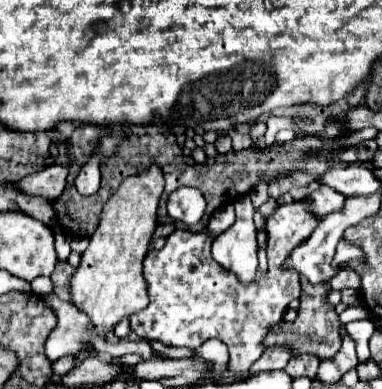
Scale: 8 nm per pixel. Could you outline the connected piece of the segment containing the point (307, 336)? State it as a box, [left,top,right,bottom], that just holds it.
[263,280,341,360]

